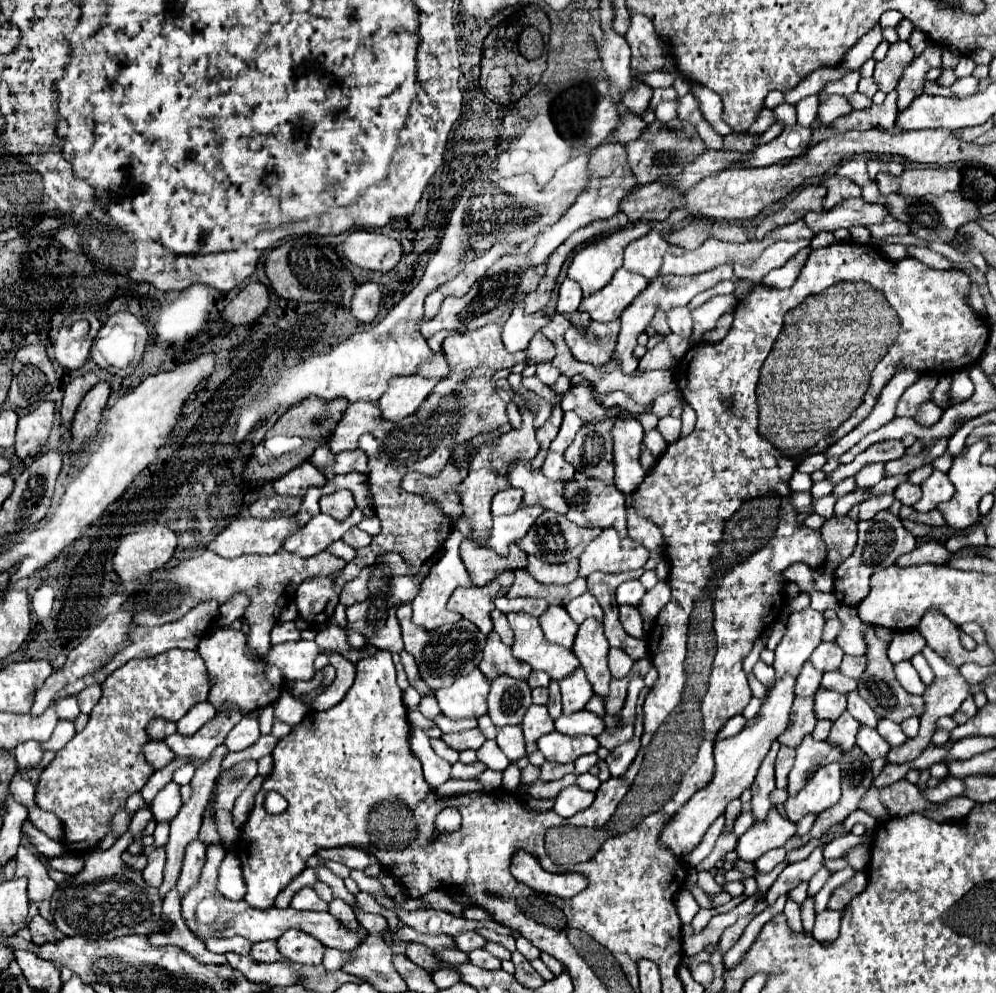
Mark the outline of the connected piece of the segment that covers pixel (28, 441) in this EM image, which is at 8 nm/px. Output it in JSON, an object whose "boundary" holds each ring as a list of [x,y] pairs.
{"boundary":[[[45,401],[31,413],[19,417],[17,441],[15,441],[15,455],[19,459],[35,457],[39,449],[47,443],[53,427],[53,413],[55,413],[53,403]]]}

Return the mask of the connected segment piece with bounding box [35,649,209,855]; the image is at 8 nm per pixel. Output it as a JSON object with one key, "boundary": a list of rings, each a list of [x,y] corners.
{"boundary":[[[169,649],[157,657],[149,659],[133,659],[127,661],[123,667],[113,671],[105,683],[101,683],[103,695],[99,703],[89,713],[89,723],[81,733],[77,733],[45,767],[41,779],[37,783],[35,803],[43,811],[51,811],[63,823],[63,845],[69,853],[87,855],[97,843],[105,837],[109,829],[109,815],[117,811],[117,807],[125,807],[125,799],[143,789],[147,779],[153,775],[153,767],[147,763],[141,747],[149,741],[147,725],[151,719],[171,719],[179,721],[195,703],[207,699],[209,683],[205,663],[201,661],[197,651],[183,651],[183,649]]]}

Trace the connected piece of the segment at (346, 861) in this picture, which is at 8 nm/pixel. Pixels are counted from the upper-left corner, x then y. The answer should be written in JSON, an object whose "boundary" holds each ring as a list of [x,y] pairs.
{"boundary":[[[335,847],[335,849],[321,849],[317,851],[319,857],[323,859],[333,859],[339,861],[343,865],[347,865],[349,869],[365,869],[371,861],[369,861],[369,853],[359,851],[355,847]]]}

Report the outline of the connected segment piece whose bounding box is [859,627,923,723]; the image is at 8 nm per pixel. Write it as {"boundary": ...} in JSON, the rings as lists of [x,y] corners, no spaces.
{"boundary":[[[867,627],[867,669],[863,673],[863,677],[859,679],[859,695],[873,707],[873,711],[879,717],[891,719],[895,723],[901,723],[909,717],[921,717],[923,713],[923,697],[911,695],[907,693],[899,681],[893,675],[893,665],[887,657],[887,647],[889,643],[881,643],[881,639],[877,639],[873,627]]]}

